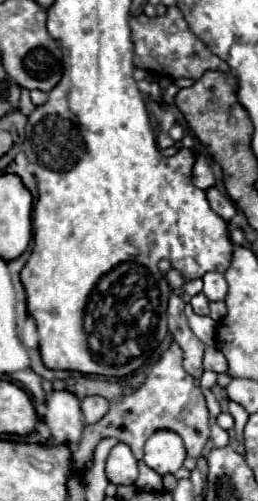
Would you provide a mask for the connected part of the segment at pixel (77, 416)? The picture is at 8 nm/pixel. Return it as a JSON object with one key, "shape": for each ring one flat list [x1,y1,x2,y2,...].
{"shape":[[55,390,47,396,47,414,45,422,51,430,53,440,77,444,83,432,83,414,81,414,81,400,69,390]]}

